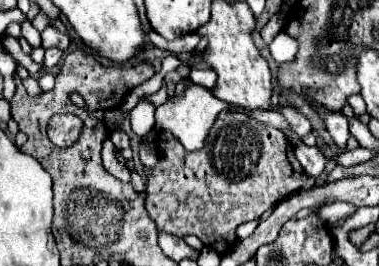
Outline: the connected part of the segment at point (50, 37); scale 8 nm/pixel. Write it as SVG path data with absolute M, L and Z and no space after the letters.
M49 23L41 31L41 39L43 39L43 47L58 47L63 51L67 50L71 44L69 36L57 31L53 23Z

